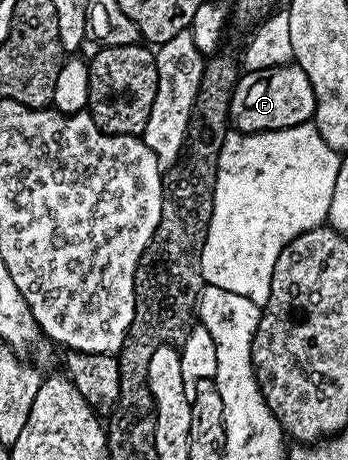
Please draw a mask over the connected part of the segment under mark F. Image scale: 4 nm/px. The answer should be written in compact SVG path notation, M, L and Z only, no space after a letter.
M296 63L276 65L270 69L251 69L238 76L229 104L229 124L238 133L279 131L312 122L314 111L315 95L307 75Z

